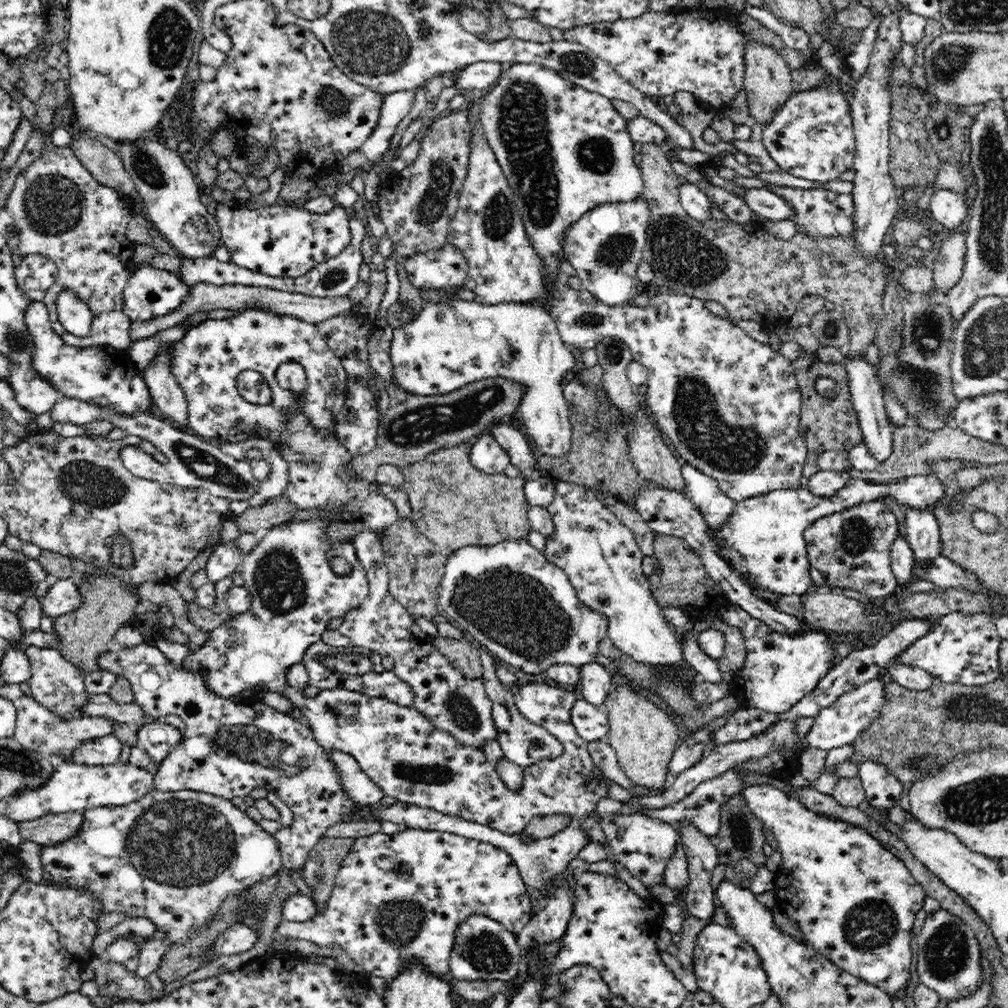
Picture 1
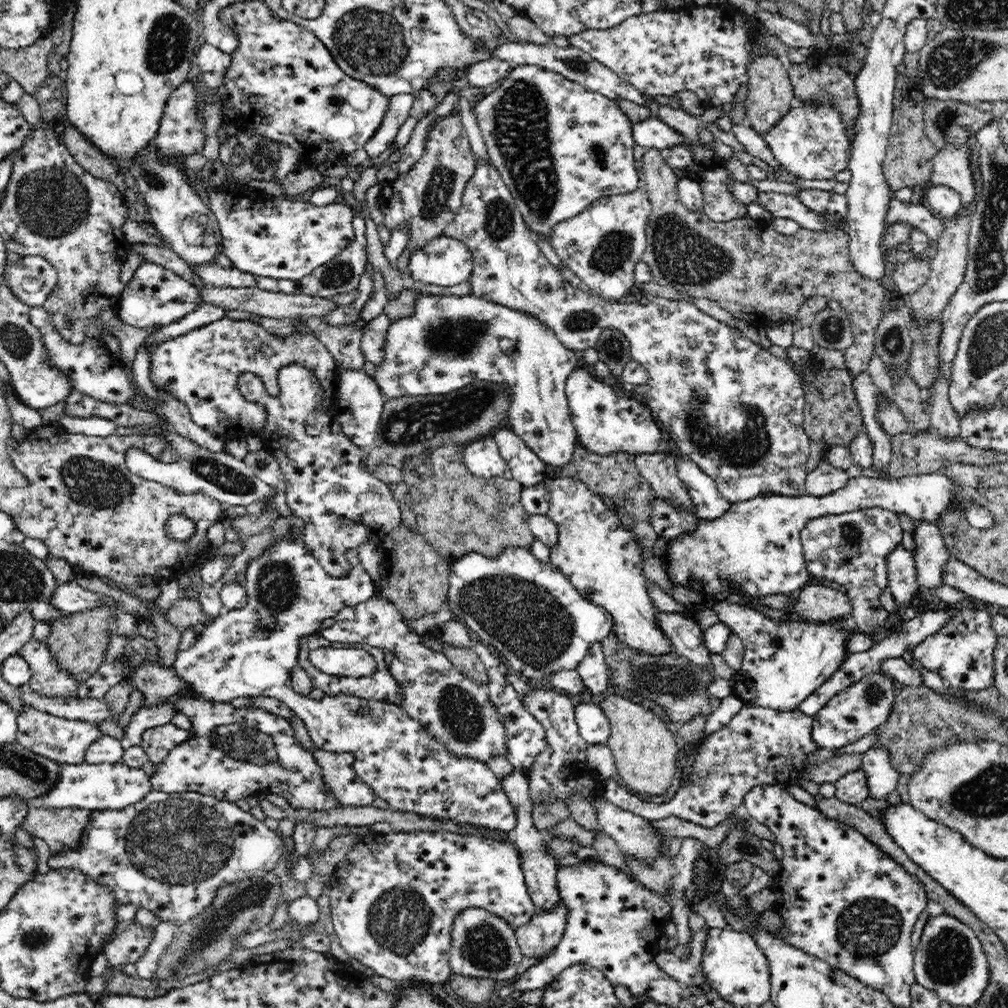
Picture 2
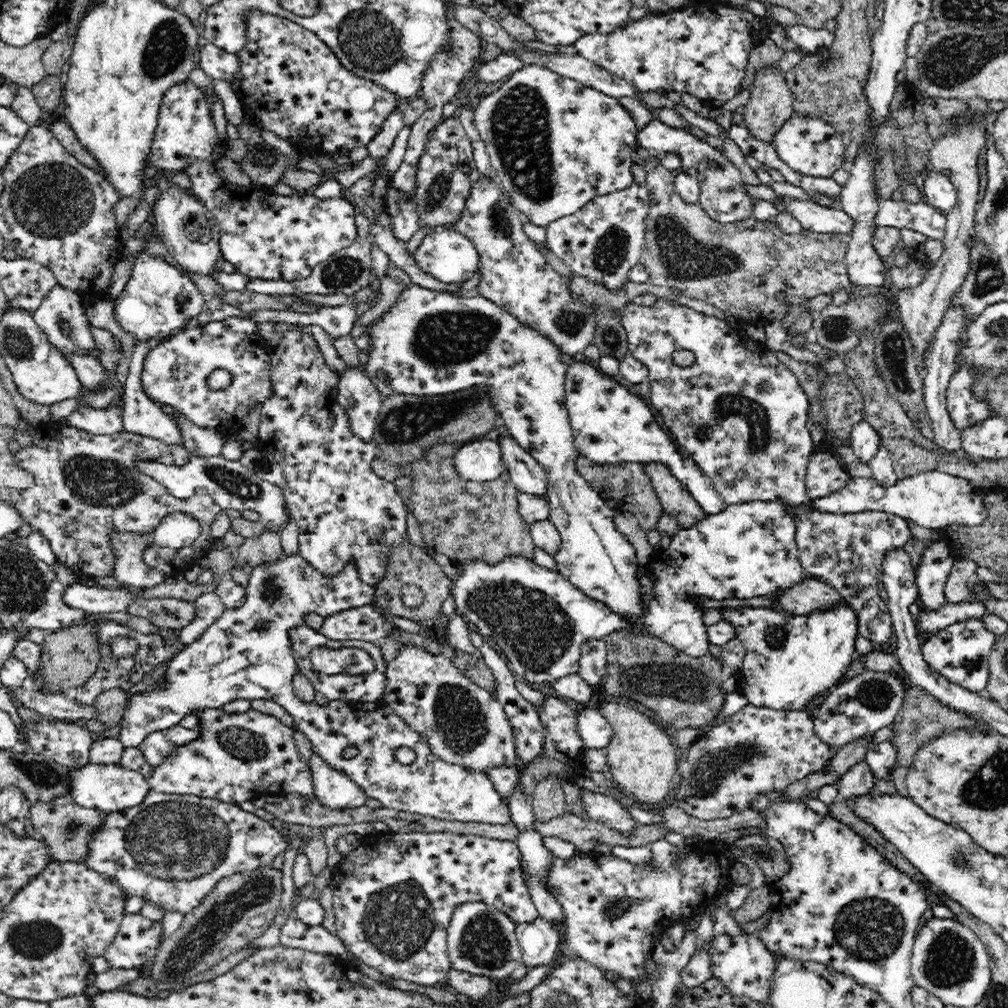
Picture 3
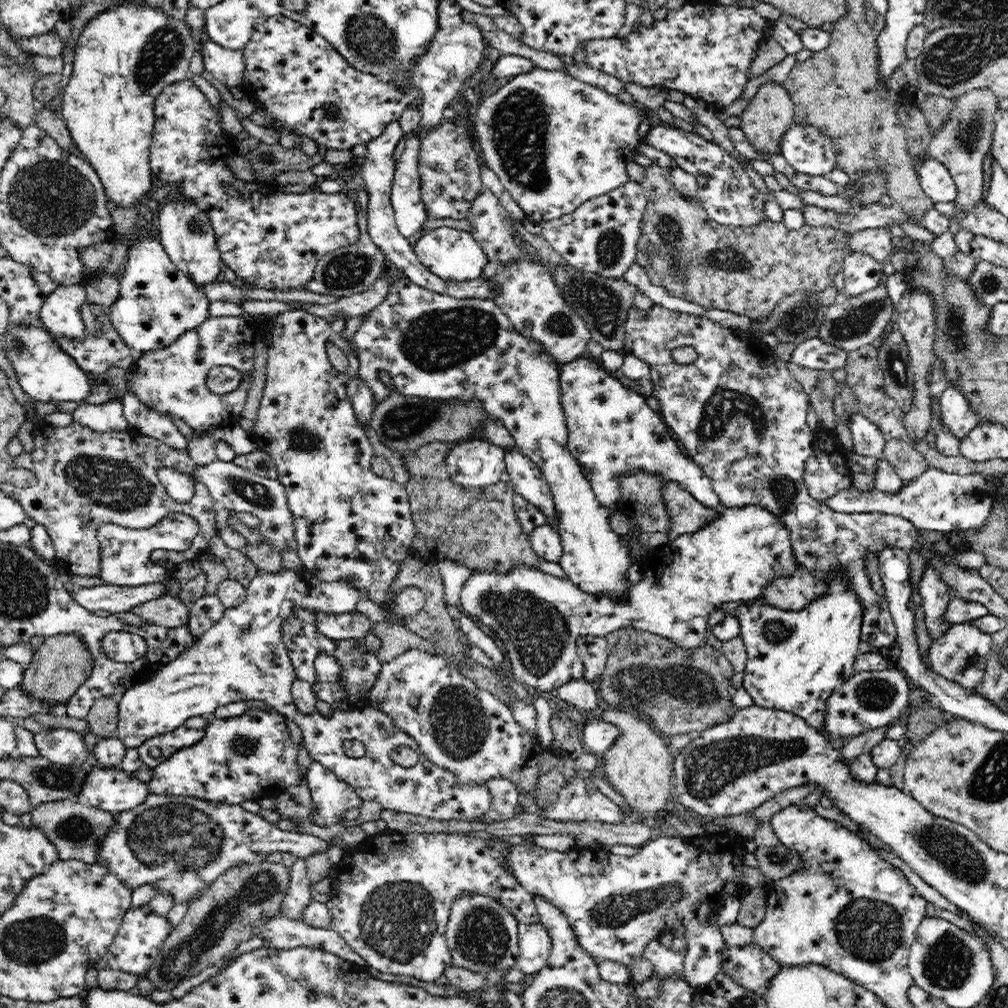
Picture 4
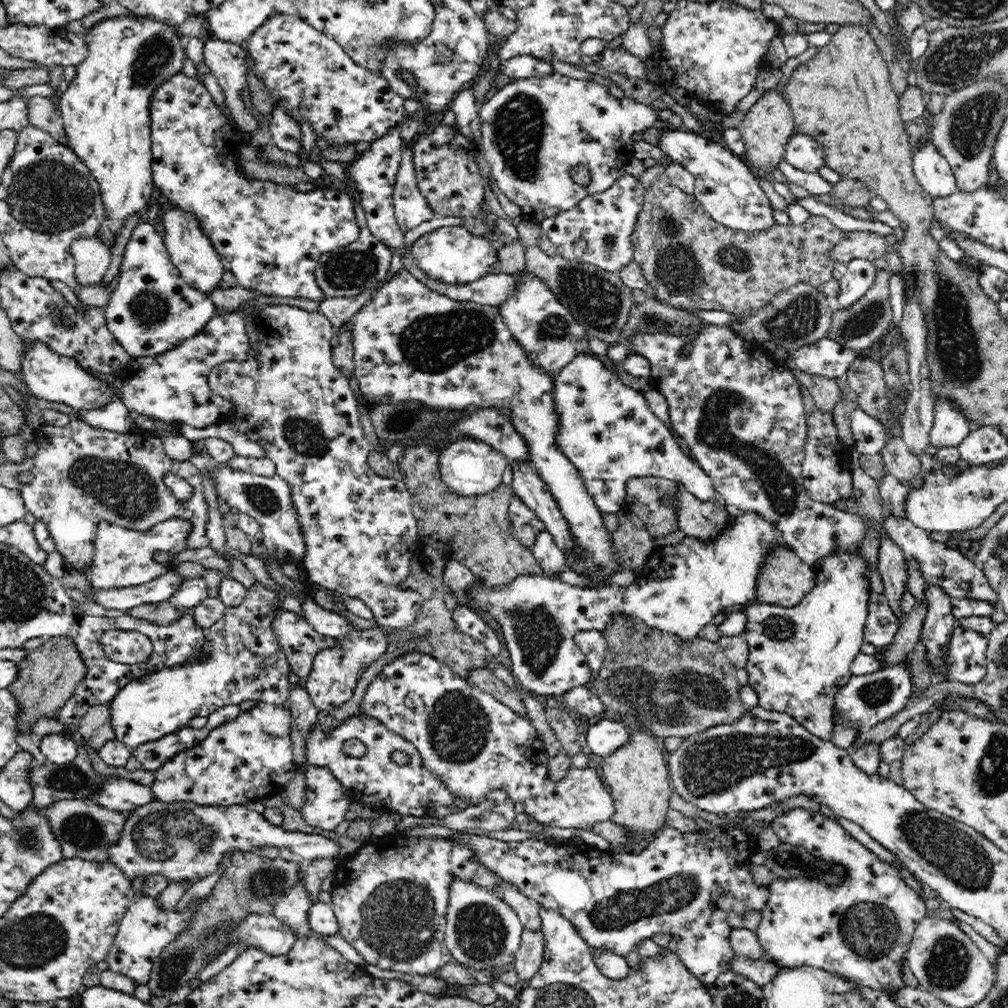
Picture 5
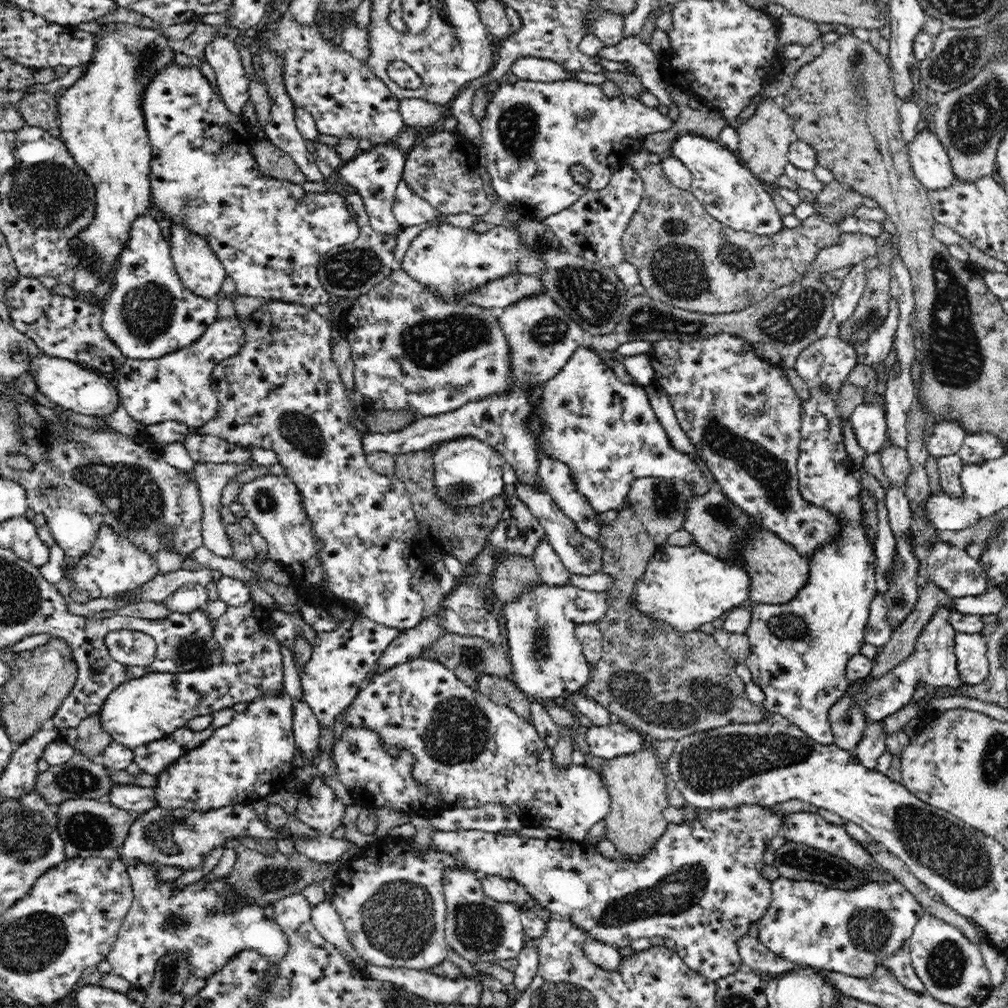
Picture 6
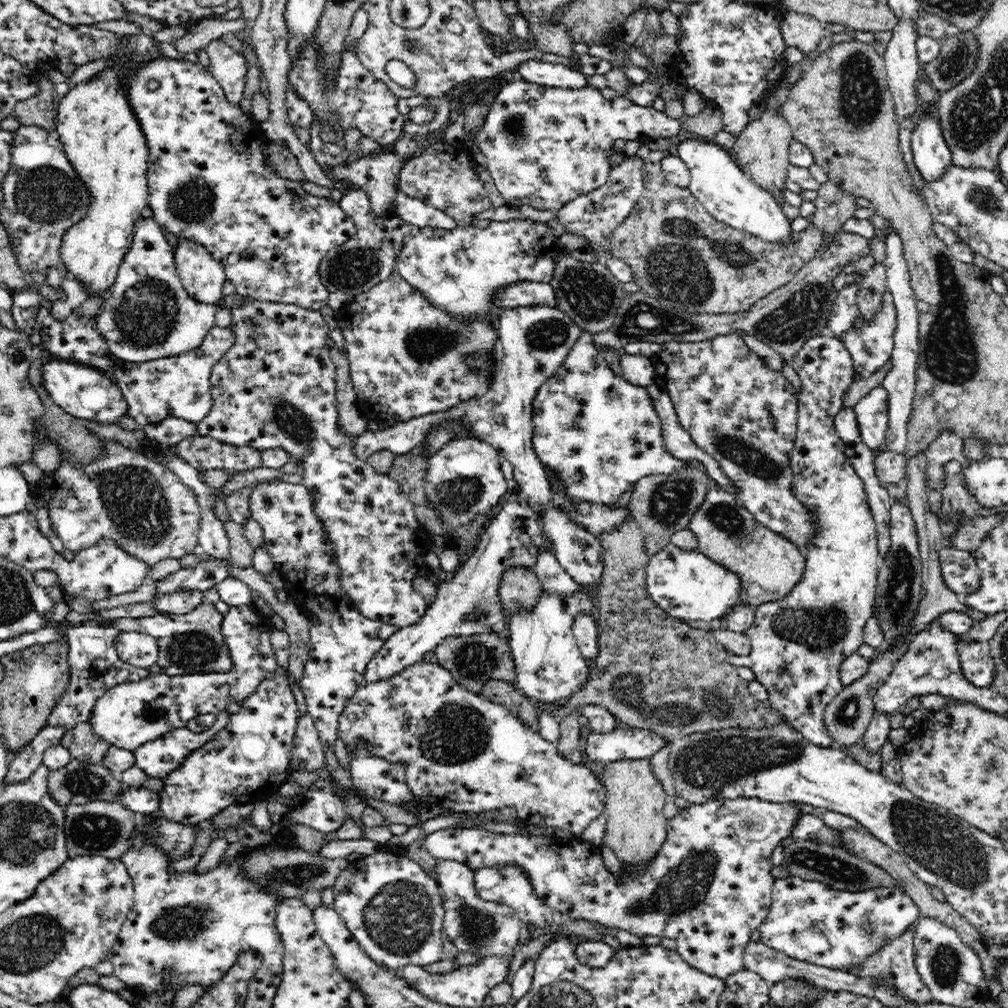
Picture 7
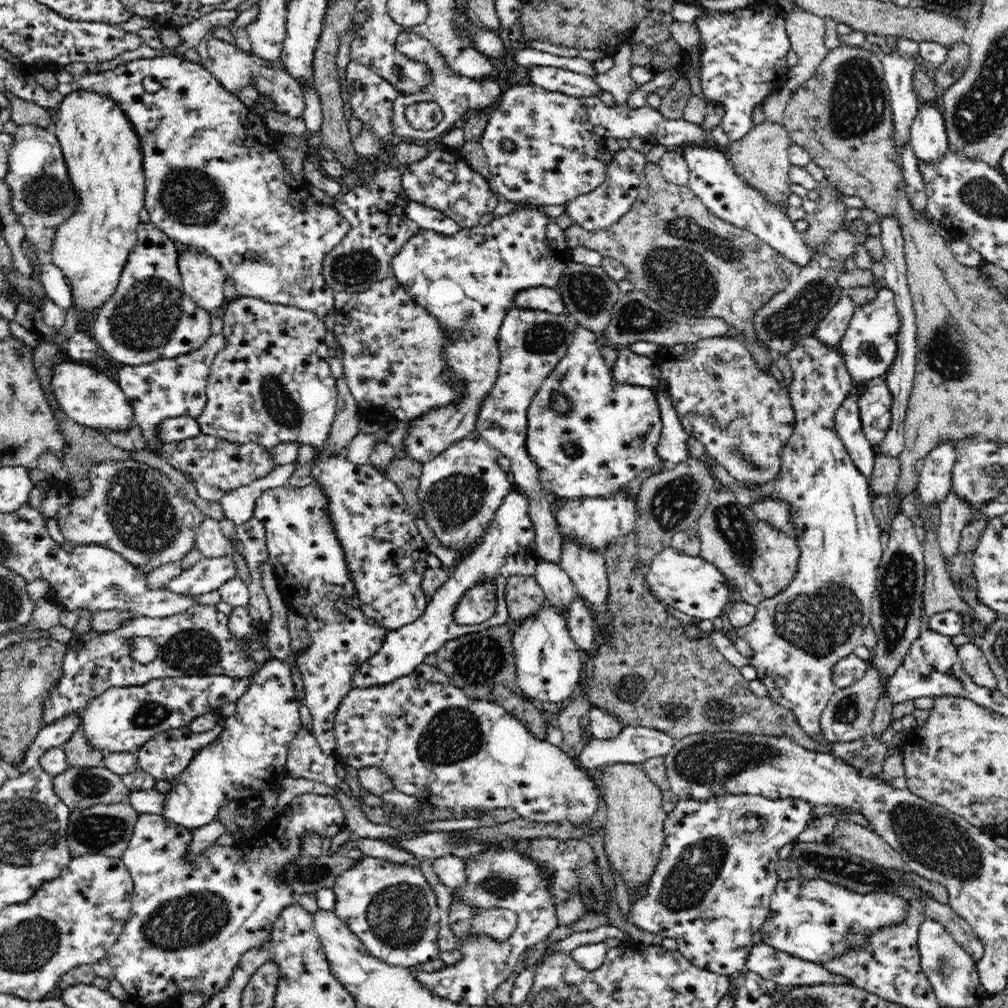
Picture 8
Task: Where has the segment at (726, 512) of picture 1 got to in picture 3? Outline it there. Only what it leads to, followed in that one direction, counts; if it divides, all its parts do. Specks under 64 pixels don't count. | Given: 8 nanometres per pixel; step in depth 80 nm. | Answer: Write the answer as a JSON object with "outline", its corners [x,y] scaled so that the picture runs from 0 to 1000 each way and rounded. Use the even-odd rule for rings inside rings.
{"outline":[[[567,359],[560,377],[561,402],[569,434],[570,448],[593,462],[655,460],[671,473],[699,510],[716,508],[721,500],[708,486],[705,474],[687,456],[678,454],[672,439],[655,420],[642,396],[628,392],[621,380],[599,372],[587,359]]]}

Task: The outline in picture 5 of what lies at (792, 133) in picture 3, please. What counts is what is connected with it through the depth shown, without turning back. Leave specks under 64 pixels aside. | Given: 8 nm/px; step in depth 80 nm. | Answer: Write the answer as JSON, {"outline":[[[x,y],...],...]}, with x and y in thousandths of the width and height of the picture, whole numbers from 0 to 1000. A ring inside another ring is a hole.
{"outline":[[[790,132],[780,145],[779,159],[798,171],[812,172],[813,167],[817,167],[816,155],[813,142],[797,136],[797,133]]]}

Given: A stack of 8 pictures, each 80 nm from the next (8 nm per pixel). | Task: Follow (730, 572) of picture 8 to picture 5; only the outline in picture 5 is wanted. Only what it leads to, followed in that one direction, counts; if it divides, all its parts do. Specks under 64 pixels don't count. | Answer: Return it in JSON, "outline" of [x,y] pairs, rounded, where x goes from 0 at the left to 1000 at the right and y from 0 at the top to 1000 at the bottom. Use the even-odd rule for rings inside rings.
{"outline":[[[677,485],[671,490],[671,502],[674,527],[696,536],[700,541],[710,538],[710,534],[728,518],[713,489],[709,490],[708,495],[698,496]],[[768,539],[762,544],[758,558],[754,562],[753,573],[750,577],[750,597],[761,600],[786,602],[796,595],[809,581],[809,569],[807,563],[799,556],[794,555],[790,548],[784,546],[778,539]]]}

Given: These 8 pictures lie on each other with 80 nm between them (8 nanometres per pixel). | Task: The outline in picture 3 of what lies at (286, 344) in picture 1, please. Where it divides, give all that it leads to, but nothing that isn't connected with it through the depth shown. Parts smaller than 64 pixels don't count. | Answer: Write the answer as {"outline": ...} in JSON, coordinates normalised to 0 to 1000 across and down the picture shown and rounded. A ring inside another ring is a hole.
{"outline":[[[225,314],[209,318],[197,324],[190,324],[169,333],[160,339],[143,355],[140,369],[141,387],[154,401],[157,399],[171,403],[177,411],[185,414],[189,421],[203,426],[215,426],[219,431],[238,429],[240,415],[248,411],[250,403],[257,403],[269,391],[267,341],[258,332],[257,324],[250,316]],[[214,367],[223,367],[231,372],[231,378],[220,387],[206,384],[206,375]]]}

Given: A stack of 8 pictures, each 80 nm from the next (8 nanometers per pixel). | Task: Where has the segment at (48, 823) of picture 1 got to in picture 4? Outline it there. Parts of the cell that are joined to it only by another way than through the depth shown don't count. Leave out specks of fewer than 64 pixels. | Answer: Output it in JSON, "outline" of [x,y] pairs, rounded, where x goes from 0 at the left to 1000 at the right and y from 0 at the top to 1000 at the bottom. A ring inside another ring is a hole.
{"outline":[[[63,793],[56,796],[45,796],[32,804],[34,819],[42,820],[46,831],[57,840],[60,853],[77,852],[83,856],[96,856],[97,844],[105,827],[116,818],[115,808],[99,804],[79,794]]]}

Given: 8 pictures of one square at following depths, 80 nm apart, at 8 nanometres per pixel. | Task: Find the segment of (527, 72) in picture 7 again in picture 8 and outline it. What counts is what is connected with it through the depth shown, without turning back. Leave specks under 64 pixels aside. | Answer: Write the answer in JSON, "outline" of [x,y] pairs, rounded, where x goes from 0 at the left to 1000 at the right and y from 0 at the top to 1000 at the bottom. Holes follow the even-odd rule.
{"outline":[[[527,65],[524,75],[530,84],[570,97],[596,95],[597,88],[589,77],[550,65]]]}

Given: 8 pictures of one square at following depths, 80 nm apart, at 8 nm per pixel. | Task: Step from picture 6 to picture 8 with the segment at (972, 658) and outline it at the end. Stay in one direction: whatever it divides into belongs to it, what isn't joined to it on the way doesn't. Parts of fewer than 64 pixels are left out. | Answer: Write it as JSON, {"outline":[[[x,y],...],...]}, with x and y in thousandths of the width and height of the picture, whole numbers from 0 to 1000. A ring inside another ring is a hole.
{"outline":[[[965,638],[953,639],[949,642],[949,650],[959,671],[962,671],[967,679],[980,684],[989,683],[986,668],[972,642]]]}

